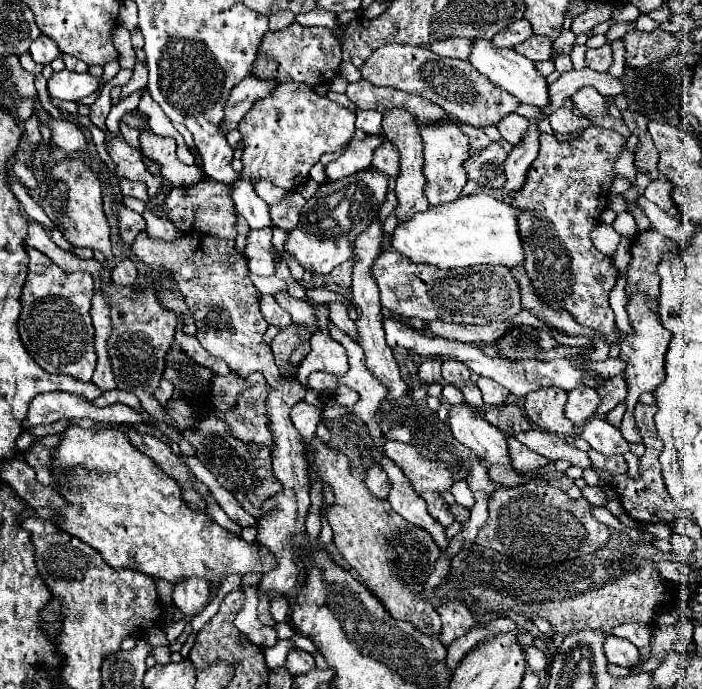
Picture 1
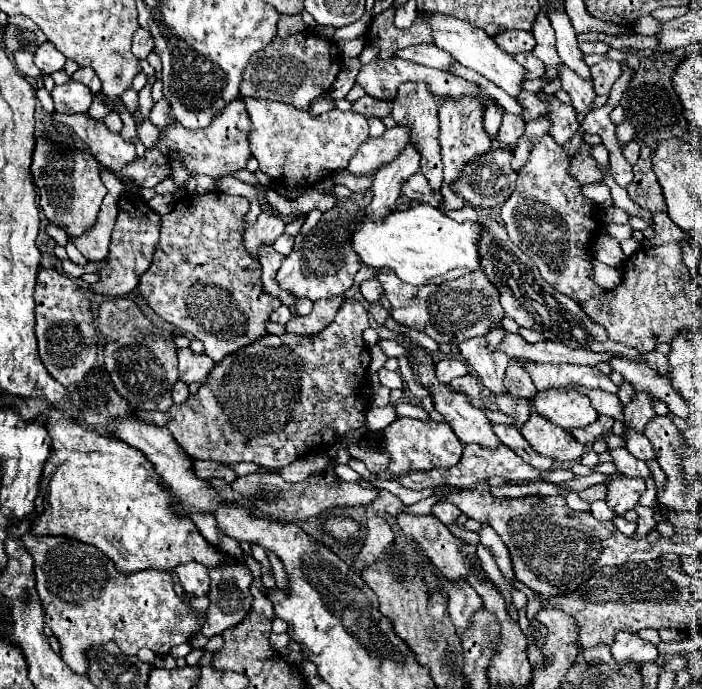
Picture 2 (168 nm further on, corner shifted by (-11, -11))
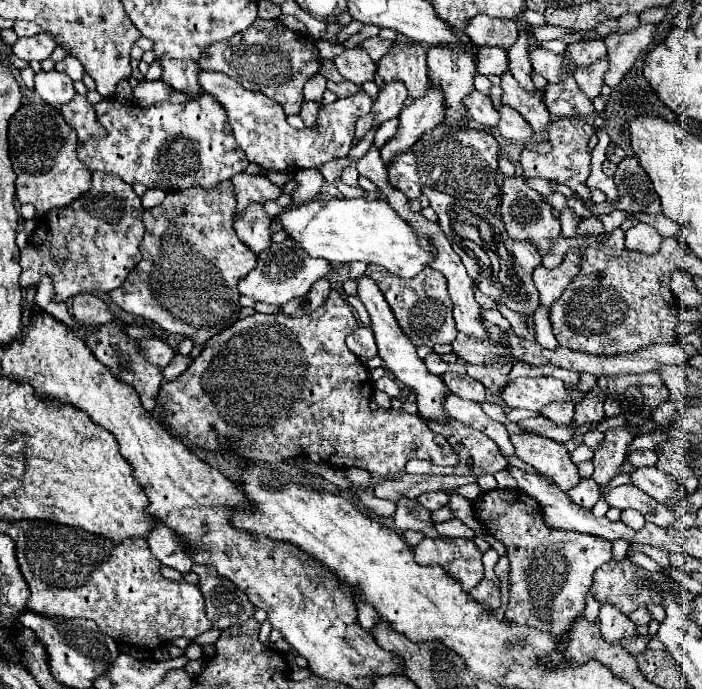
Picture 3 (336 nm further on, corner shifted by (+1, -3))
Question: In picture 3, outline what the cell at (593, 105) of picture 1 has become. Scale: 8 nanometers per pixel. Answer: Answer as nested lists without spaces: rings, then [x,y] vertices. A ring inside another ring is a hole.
[[[534,47],[530,51],[530,63],[532,63],[532,69],[542,75],[544,79],[548,79],[550,83],[558,83],[560,81],[560,71],[564,69],[562,67],[562,57],[552,53],[552,51],[546,51],[544,47]]]

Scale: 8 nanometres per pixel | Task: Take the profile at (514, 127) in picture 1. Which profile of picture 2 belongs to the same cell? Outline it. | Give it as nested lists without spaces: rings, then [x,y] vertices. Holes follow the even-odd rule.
[[[504,113],[496,141],[514,149],[516,143],[518,143],[518,139],[524,135],[524,127],[526,127],[526,125],[524,125],[524,121],[522,121],[520,117],[510,115],[510,113]]]

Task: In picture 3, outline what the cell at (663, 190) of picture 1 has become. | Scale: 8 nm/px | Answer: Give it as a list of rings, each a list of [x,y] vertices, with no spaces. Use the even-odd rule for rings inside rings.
[[[638,223],[636,227],[626,231],[626,249],[628,251],[648,255],[648,253],[660,251],[660,243],[662,243],[662,237],[658,235],[658,231],[652,225]]]

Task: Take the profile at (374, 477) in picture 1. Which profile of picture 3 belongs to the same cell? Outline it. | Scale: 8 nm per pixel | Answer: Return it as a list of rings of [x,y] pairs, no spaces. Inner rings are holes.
[[[448,419],[448,423],[428,423],[428,427],[434,433],[444,435],[452,443],[454,451],[460,455],[460,463],[456,467],[441,467],[434,465],[434,463],[428,460],[412,459],[406,465],[406,473],[436,473],[436,475],[442,473],[442,475],[479,476],[480,473],[496,473],[496,471],[508,469],[508,463],[502,457],[498,445],[490,437],[486,437],[484,433],[480,433],[480,431],[476,431],[476,429],[472,429],[472,427],[464,425],[464,423],[458,423],[456,419]]]

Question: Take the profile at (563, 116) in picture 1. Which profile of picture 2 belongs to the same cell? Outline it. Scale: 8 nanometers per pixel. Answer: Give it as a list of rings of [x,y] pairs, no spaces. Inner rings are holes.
[[[540,93],[540,99],[548,101],[550,107],[548,107],[548,115],[552,117],[552,129],[550,129],[550,135],[554,137],[556,143],[564,145],[566,141],[572,139],[572,135],[578,131],[580,123],[576,119],[576,111],[572,105],[566,105],[562,101],[558,101],[556,97],[548,97],[544,93]]]

